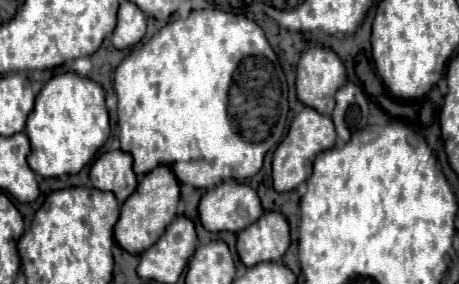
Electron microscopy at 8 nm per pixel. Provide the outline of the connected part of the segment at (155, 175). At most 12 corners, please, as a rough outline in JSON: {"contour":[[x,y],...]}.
{"contour":[[169,166],[145,174],[121,206],[115,240],[131,254],[153,246],[177,214]]}

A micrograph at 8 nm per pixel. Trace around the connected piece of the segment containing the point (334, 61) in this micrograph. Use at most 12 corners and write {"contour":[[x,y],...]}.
{"contour":[[313,46],[297,64],[297,96],[331,116],[345,66]]}

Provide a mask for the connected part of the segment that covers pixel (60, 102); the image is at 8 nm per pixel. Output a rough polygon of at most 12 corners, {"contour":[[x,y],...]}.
{"contour":[[53,76],[27,118],[29,166],[81,172],[111,134],[105,90]]}

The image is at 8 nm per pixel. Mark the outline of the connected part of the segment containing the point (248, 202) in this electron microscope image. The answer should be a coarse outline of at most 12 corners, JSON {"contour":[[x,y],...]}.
{"contour":[[235,180],[207,190],[209,232],[239,232],[263,214],[257,192]]}

